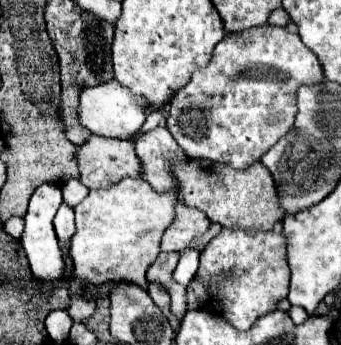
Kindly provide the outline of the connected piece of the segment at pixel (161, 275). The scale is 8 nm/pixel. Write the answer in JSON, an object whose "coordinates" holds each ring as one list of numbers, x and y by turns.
{"coordinates":[[175,251,159,253,155,263,147,269,147,281,167,289,167,293,171,295,171,311,177,315,177,319,181,319,185,315,185,303,183,303,185,287,173,279,173,269,175,269,177,261,179,261,179,253,175,253]]}

